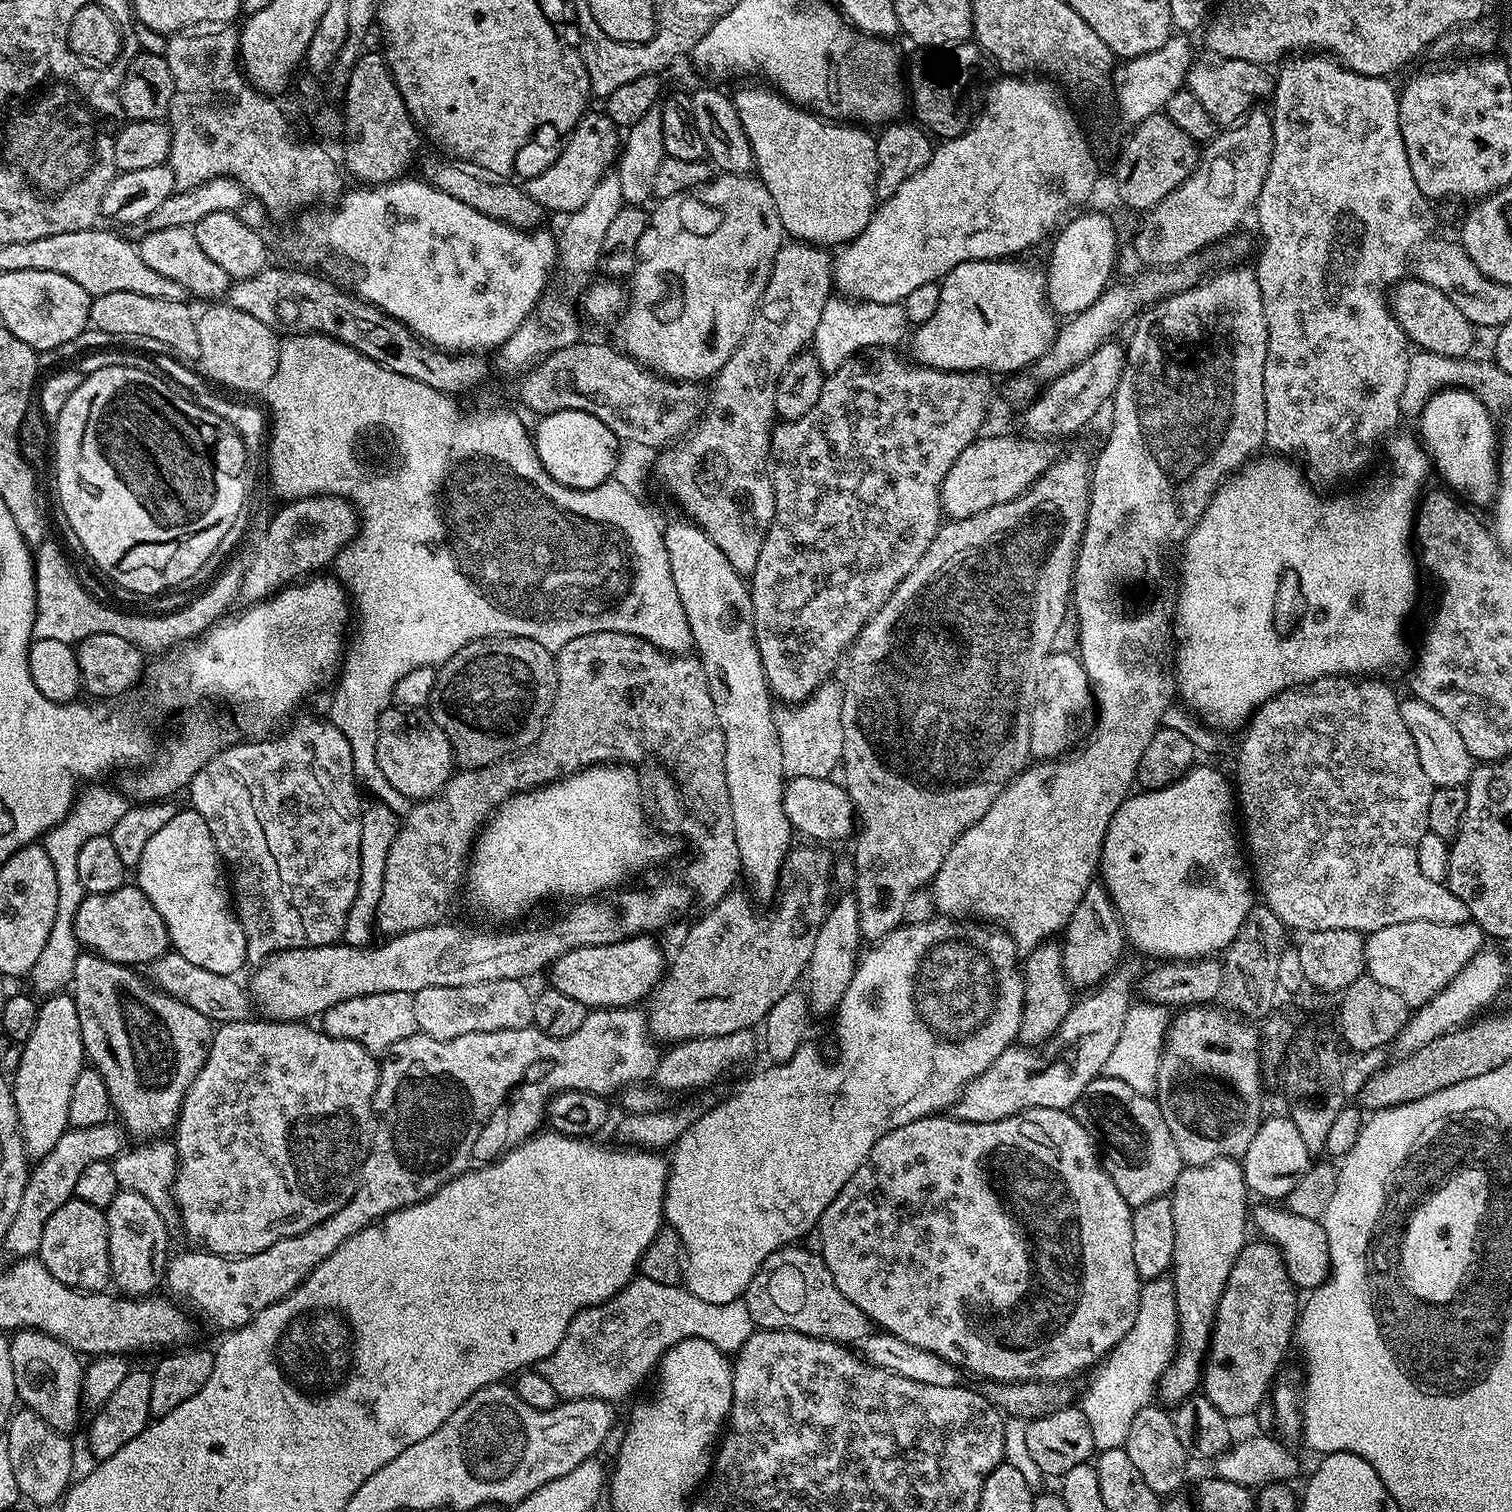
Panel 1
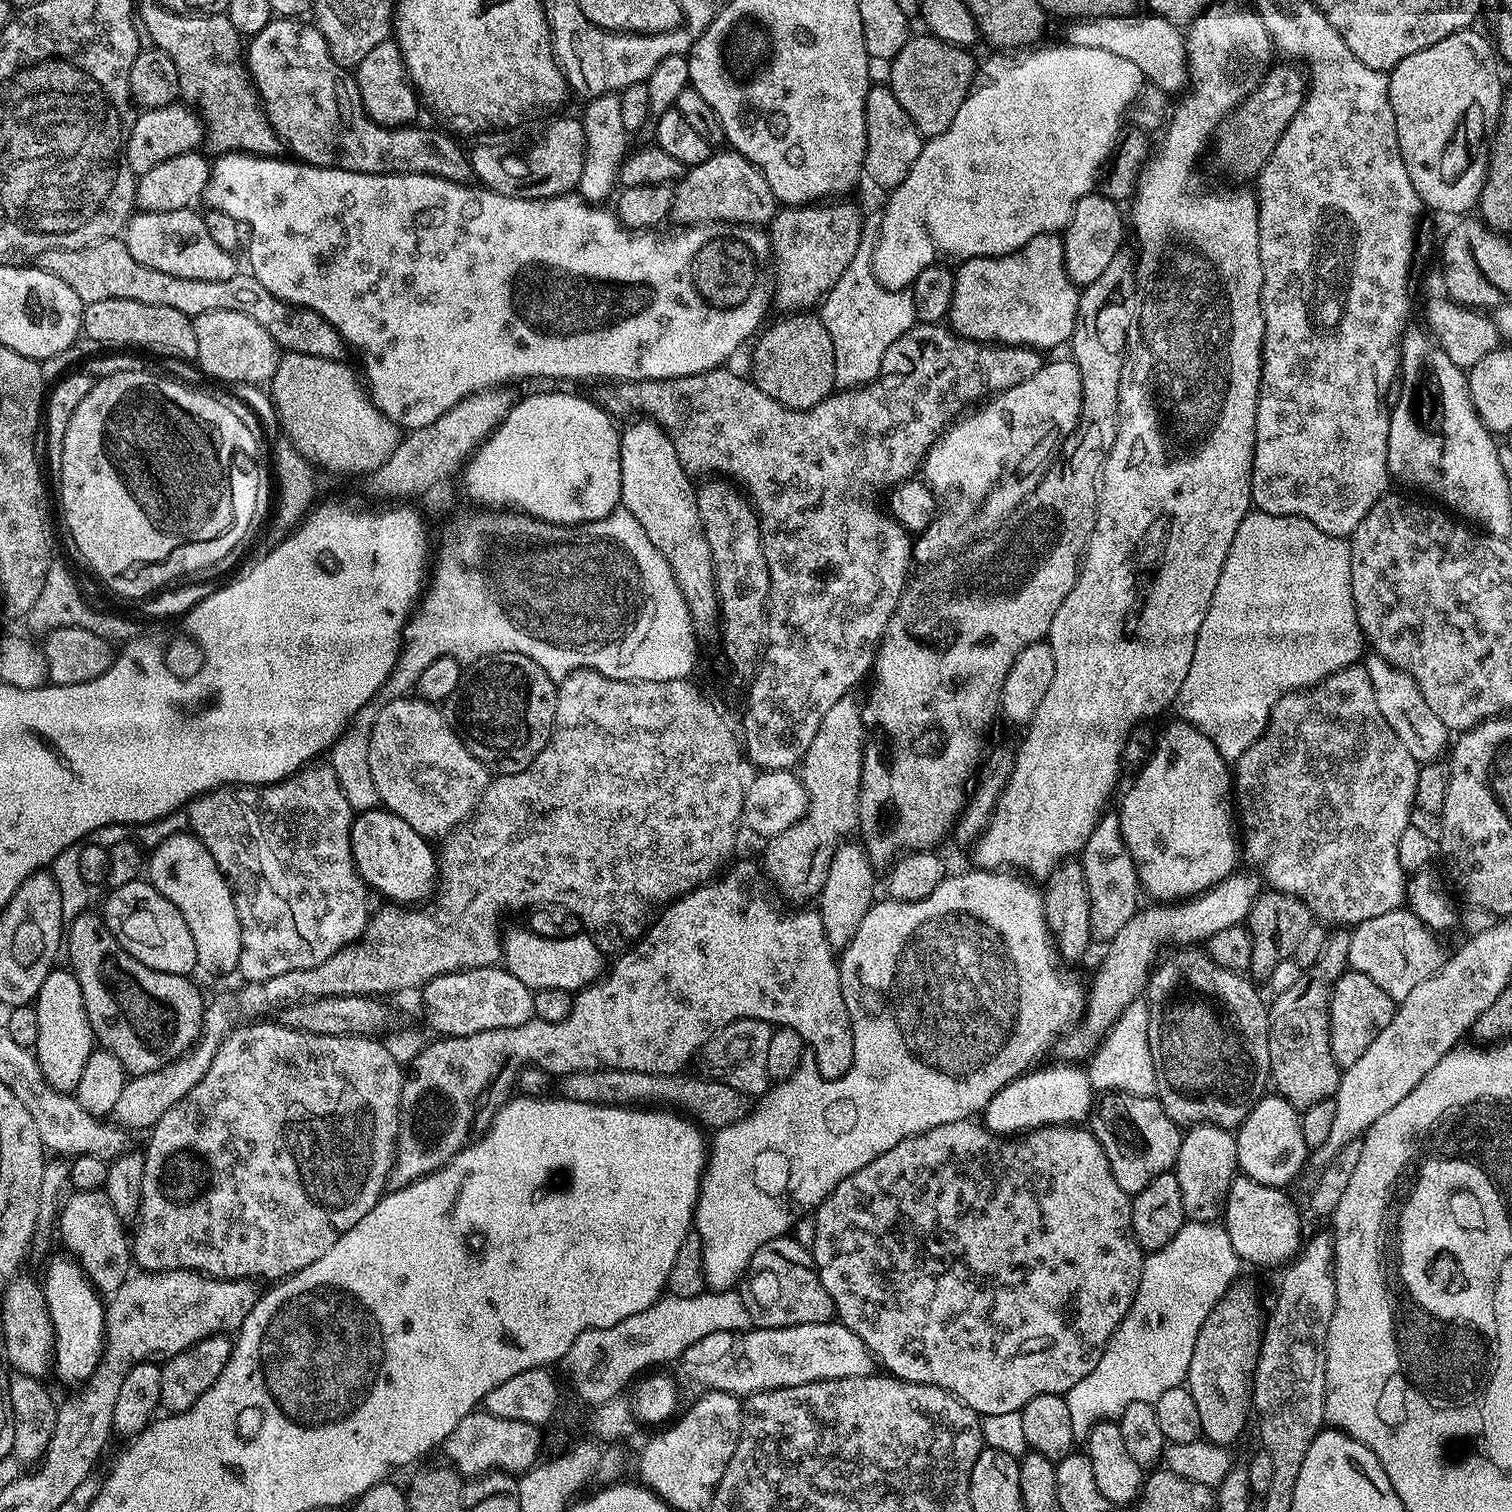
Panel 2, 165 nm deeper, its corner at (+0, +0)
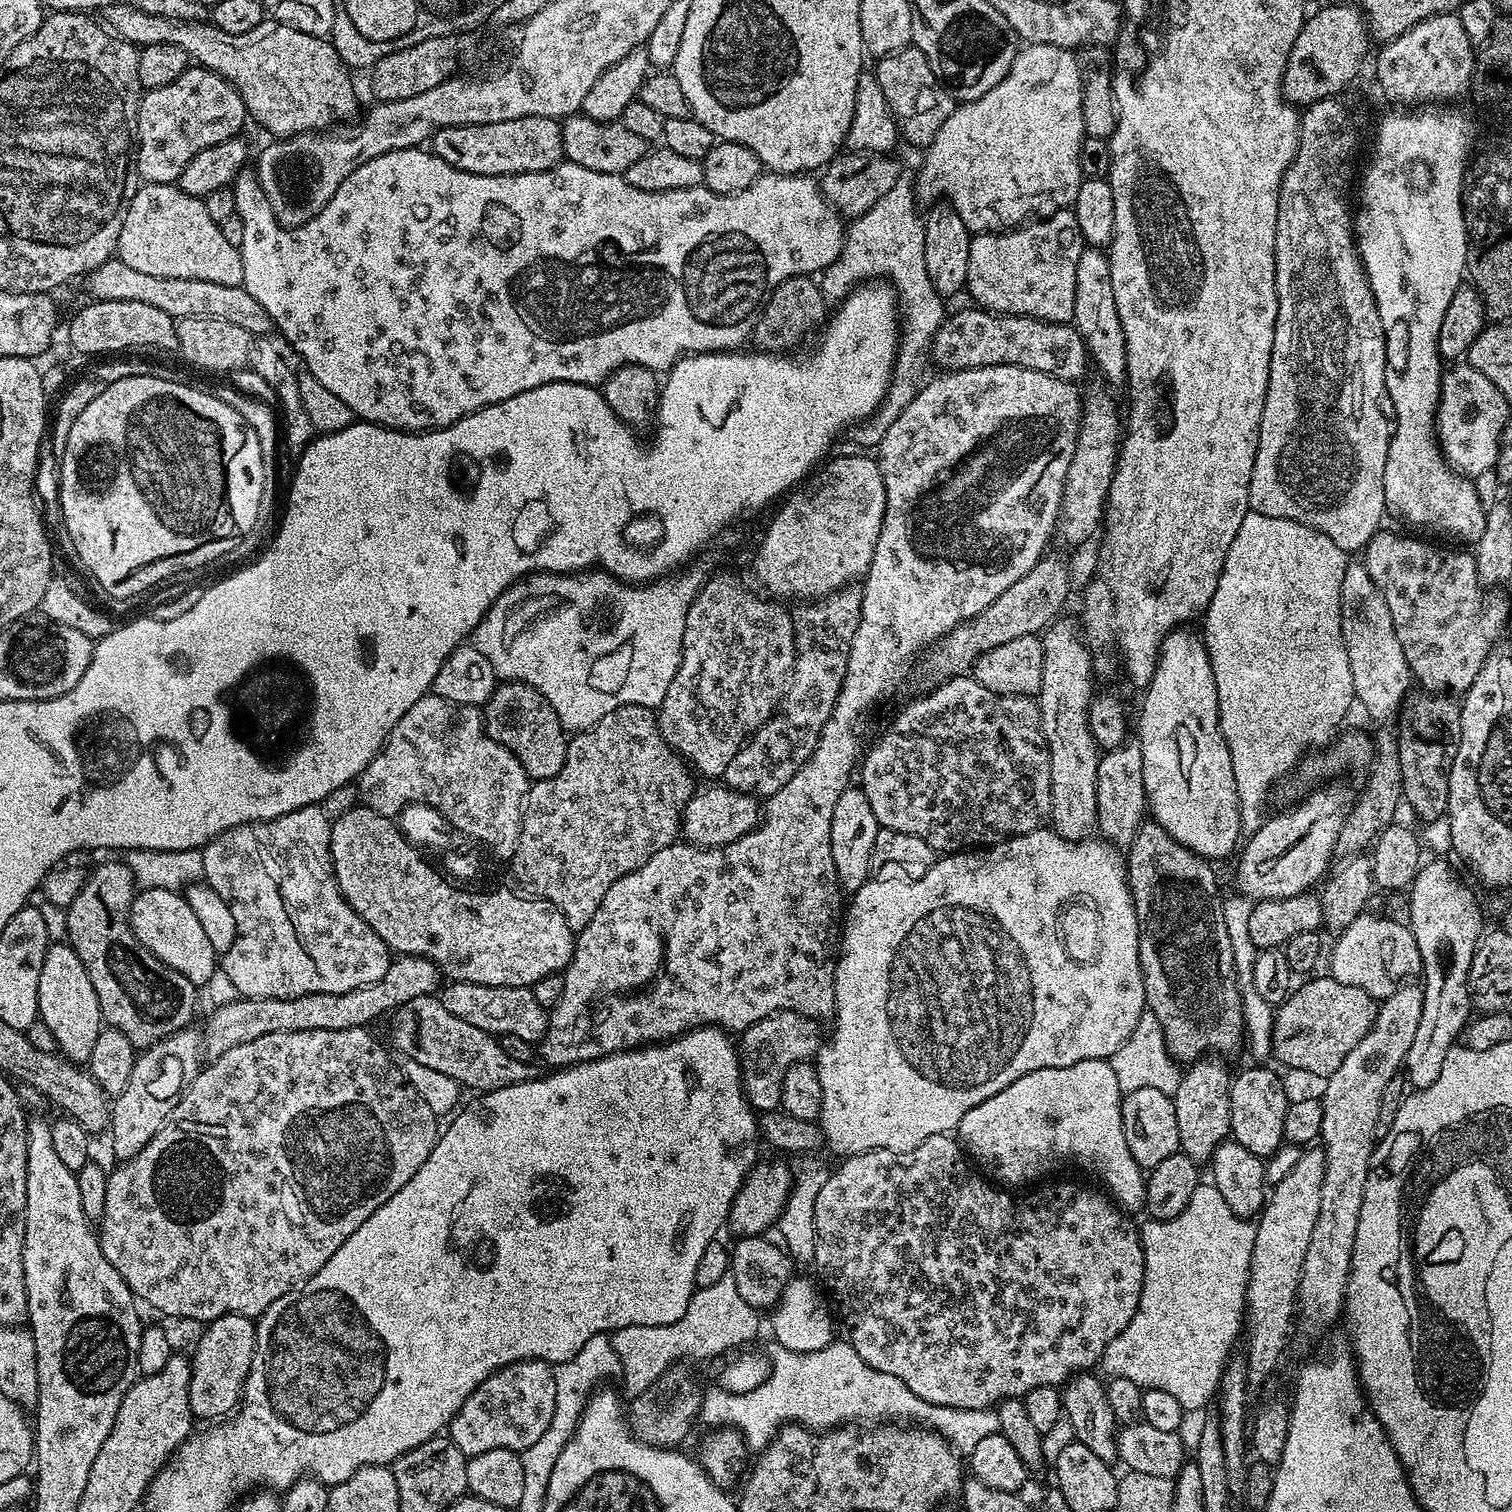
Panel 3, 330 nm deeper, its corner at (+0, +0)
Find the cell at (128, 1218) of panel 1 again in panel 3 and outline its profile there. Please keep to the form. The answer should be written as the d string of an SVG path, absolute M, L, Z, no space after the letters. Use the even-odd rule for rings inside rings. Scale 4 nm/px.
M189 1026L173 1036L167 1036L153 1048L145 1048L130 1070L126 1090L115 1097L110 1108L110 1133L112 1152L117 1161L132 1160L158 1134L158 1130L172 1116L172 1111L184 1097L184 1091L194 1082L202 1067L202 1036ZM201 1056L201 1060L200 1060Z

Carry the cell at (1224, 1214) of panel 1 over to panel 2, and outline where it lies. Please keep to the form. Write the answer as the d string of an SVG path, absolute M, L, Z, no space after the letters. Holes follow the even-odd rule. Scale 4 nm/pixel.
M1193 1124L1180 1137L1175 1174L1182 1186L1182 1206L1188 1220L1215 1221L1223 1213L1232 1180L1238 1175L1236 1138L1217 1124Z

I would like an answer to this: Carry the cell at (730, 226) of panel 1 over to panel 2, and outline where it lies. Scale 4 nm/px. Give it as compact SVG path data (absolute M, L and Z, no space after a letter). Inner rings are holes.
M713 151L706 162L685 171L676 189L672 216L683 225L723 220L725 224L764 226L778 211L778 201L766 178L742 154Z

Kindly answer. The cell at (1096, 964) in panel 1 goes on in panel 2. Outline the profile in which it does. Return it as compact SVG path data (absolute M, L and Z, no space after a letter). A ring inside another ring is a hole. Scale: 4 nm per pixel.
M1105 811L1100 821L1094 826L1094 834L1086 838L1084 851L1079 853L1078 859L1082 870L1086 874L1086 886L1090 894L1090 926L1092 935L1098 941L1111 942L1134 918L1141 903L1142 889L1140 879L1134 866L1134 858L1130 858L1130 850L1123 838L1120 817L1115 811Z

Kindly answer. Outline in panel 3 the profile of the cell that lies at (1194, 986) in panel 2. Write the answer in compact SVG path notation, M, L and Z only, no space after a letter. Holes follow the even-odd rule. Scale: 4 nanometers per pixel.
M1145 822L1141 824L1138 834L1134 836L1134 842L1131 847L1126 850L1126 867L1128 870L1128 886L1132 889L1132 901L1136 907L1136 917L1138 918L1138 958L1140 959L1140 965L1142 966L1142 982L1144 983L1144 1002L1147 1011L1154 1014L1154 1018L1158 1018L1158 1026L1162 1026L1162 1034L1164 1035L1164 1049L1168 1051L1168 1055L1173 1060L1179 1062L1181 1065L1187 1066L1203 1057L1205 1054L1216 1054L1212 1052L1236 1052L1240 1048L1240 1043L1246 1040L1245 1025L1244 1025L1244 1010L1243 1002L1240 1000L1239 986L1236 984L1236 972L1234 962L1234 950L1231 949L1230 936L1226 930L1226 918L1224 917L1224 900L1222 895L1220 896L1220 888L1216 885L1216 872L1211 863L1205 860L1203 856L1194 854L1186 846L1182 846L1179 841L1175 840L1168 831L1162 827L1162 825L1155 822Z

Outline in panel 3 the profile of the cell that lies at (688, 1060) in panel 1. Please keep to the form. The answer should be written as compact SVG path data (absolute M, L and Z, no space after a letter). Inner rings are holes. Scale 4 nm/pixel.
M776 1012L744 1029L738 1040L740 1079L744 1081L744 1094L757 1113L774 1112L780 1108L782 1078L786 1078L790 1066L800 1060L812 1060L820 1051L820 1028L817 1021L800 1012Z

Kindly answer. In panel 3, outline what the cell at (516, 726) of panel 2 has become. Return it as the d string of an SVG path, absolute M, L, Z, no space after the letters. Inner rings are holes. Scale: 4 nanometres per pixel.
M517 680L497 683L494 694L482 705L484 730L494 742L506 746L526 770L529 781L554 778L566 762L569 737L554 714L554 706L529 684Z

